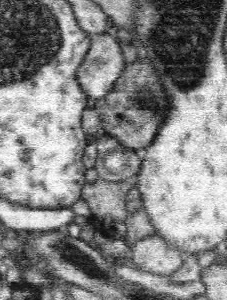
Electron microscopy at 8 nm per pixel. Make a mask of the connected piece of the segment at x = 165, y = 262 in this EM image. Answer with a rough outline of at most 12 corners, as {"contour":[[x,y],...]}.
{"contour":[[156,234],[131,249],[132,267],[170,276],[186,258]]}

